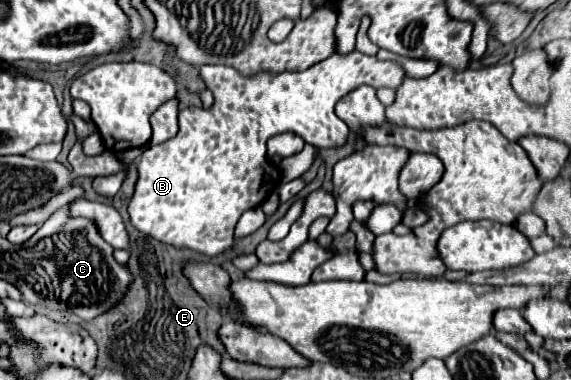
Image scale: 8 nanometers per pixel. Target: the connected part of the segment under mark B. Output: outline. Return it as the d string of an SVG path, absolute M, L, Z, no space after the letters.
M350 51L346 55L334 53L326 61L320 61L306 71L294 73L258 73L252 77L242 77L232 67L224 65L202 65L200 73L206 87L214 95L212 107L182 109L178 113L178 135L160 145L150 145L140 155L140 161L136 161L138 181L128 203L128 215L132 225L144 235L160 239L172 247L204 253L208 257L216 257L218 253L230 249L234 243L234 227L240 215L252 207L258 207L258 203L262 203L278 187L280 169L276 165L272 167L266 155L266 141L272 135L292 131L314 147L342 147L348 139L348 129L344 129L344 121L336 117L334 105L360 85L370 85L374 89L398 89L406 77L398 63L380 61L360 51Z

